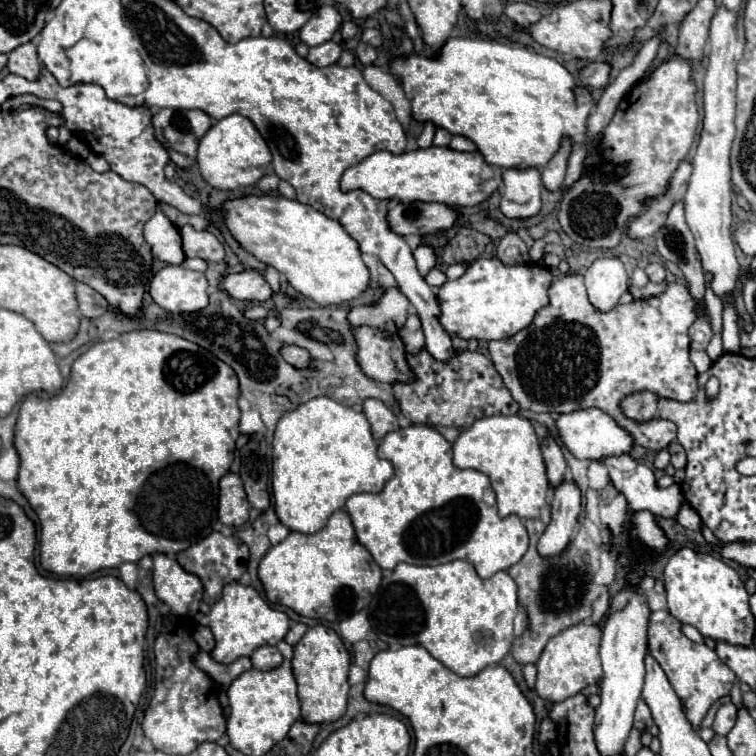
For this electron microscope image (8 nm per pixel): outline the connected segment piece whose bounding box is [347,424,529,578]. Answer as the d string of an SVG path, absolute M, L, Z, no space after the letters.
M419 424L419 426L407 426L407 428L399 428L399 430L393 430L391 434L387 434L381 442L379 442L379 458L387 458L391 464L393 464L393 478L385 484L385 488L377 494L353 494L349 496L347 500L347 512L351 514L351 520L353 520L353 526L355 526L355 534L357 534L357 540L371 552L373 560L383 568L383 570L393 570L399 562L407 562L407 564L427 564L427 566L437 566L437 564L443 564L443 562L451 562L451 560L469 560L477 574L481 578L491 578L493 574L501 572L501 570L509 570L513 564L517 564L523 554L527 552L529 548L529 536L527 536L527 530L525 530L525 524L521 522L521 518L517 516L509 516L509 518L501 518L497 514L497 500L495 500L495 492L489 484L489 478L483 474L483 472L477 472L477 470L459 470L455 464L453 464L453 446L431 426L425 426L425 424Z

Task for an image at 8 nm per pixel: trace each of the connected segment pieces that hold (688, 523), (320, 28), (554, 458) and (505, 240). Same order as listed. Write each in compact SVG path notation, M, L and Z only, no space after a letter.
M683 502L683 506L681 506L679 516L677 516L677 522L679 522L683 528L693 530L693 532L701 532L701 528L703 528L703 522L701 522L699 514L697 514L691 506L687 506L687 502Z
M321 6L309 22L299 30L301 42L307 46L319 46L323 42L329 42L335 30L341 26L341 16L335 6Z
M545 436L543 444L541 444L541 452L543 452L545 464L547 464L547 478L549 478L549 482L553 486L557 486L563 480L563 476L565 476L567 462L565 462L563 452L561 452L561 448L555 442L553 436Z
M507 232L497 244L497 258L505 264L529 264L527 244L517 236L517 232Z

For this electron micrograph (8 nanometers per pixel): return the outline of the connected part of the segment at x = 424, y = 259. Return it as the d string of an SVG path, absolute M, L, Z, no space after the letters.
M419 246L415 252L413 252L415 260L417 260L417 270L419 274L425 278L429 274L429 270L435 268L435 254L429 246Z

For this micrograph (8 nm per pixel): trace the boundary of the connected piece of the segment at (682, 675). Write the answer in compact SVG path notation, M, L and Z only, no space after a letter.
M665 610L651 614L651 620L649 620L649 654L659 662L659 666L667 674L675 694L679 696L679 700L685 708L685 716L691 722L693 730L699 730L711 704L717 698L729 694L729 690L735 682L735 674L719 660L719 656L711 648L707 648L705 644L691 642L681 632L681 622L675 620Z

